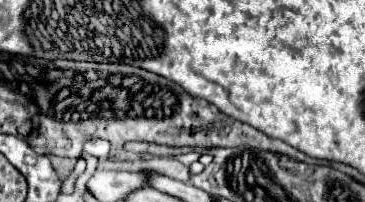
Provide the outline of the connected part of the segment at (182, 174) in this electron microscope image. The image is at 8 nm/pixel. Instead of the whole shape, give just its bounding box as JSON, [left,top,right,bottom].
[98,158,189,182]

